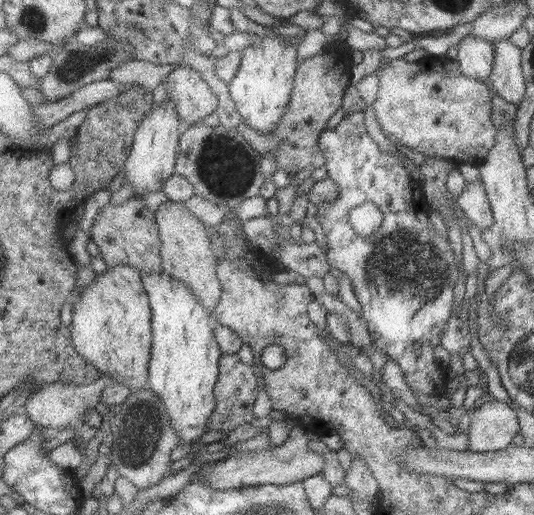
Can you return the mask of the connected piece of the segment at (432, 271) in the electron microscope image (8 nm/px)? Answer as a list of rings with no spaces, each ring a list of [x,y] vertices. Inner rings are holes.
[[[354,111],[349,114],[345,114],[339,123],[337,123],[334,128],[323,129],[320,131],[318,136],[318,147],[325,157],[324,165],[326,166],[327,176],[335,182],[338,188],[337,198],[333,202],[326,202],[317,207],[318,211],[316,217],[318,223],[321,225],[323,234],[325,237],[325,244],[327,245],[327,250],[324,252],[328,266],[335,270],[338,270],[343,275],[351,281],[351,287],[353,290],[353,295],[357,299],[359,305],[361,305],[361,315],[363,320],[365,320],[367,331],[369,332],[369,337],[371,340],[371,345],[375,347],[376,350],[389,356],[391,360],[395,361],[399,368],[401,368],[404,374],[404,380],[409,389],[413,391],[415,395],[420,396],[440,396],[443,397],[445,392],[445,384],[448,381],[446,376],[446,370],[439,367],[433,360],[433,348],[436,348],[439,343],[439,335],[441,331],[446,326],[449,315],[451,314],[451,304],[453,303],[453,286],[457,280],[457,264],[453,260],[453,252],[451,251],[451,246],[447,239],[443,239],[437,231],[433,229],[431,221],[428,217],[428,204],[424,203],[425,198],[422,193],[421,184],[412,180],[408,170],[403,166],[403,163],[393,154],[389,152],[381,152],[379,146],[367,135],[365,132],[365,126],[363,125],[363,112]],[[364,202],[372,202],[379,211],[382,212],[381,224],[366,237],[359,236],[353,225],[349,222],[348,212],[363,204]]]

